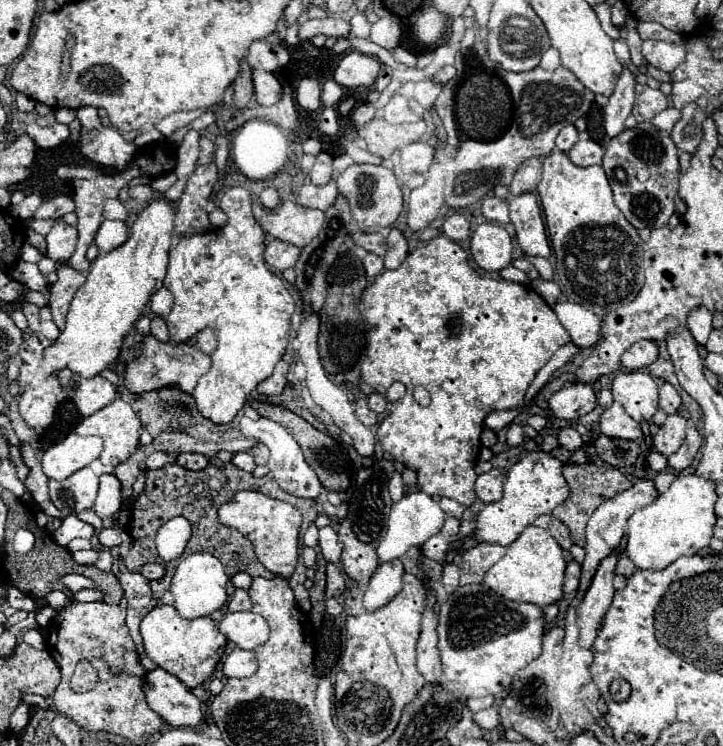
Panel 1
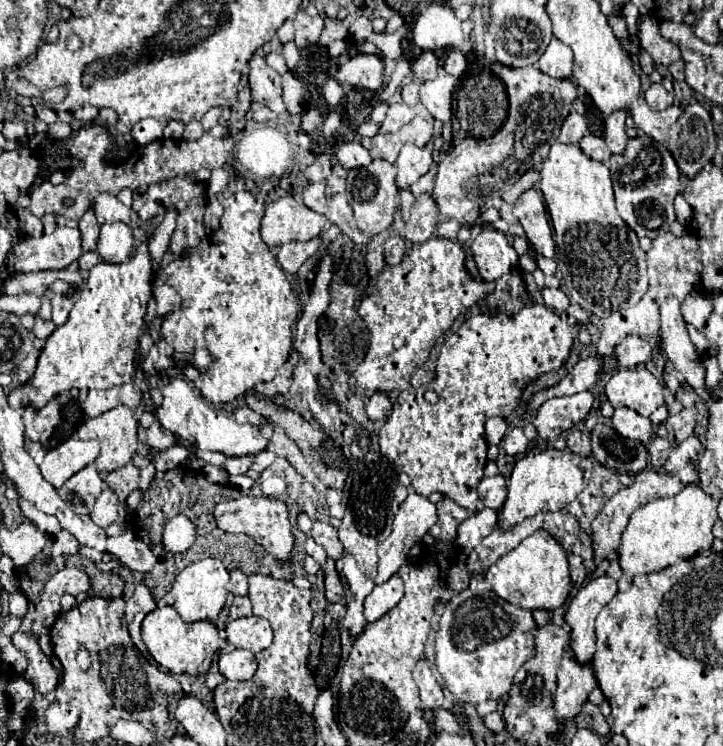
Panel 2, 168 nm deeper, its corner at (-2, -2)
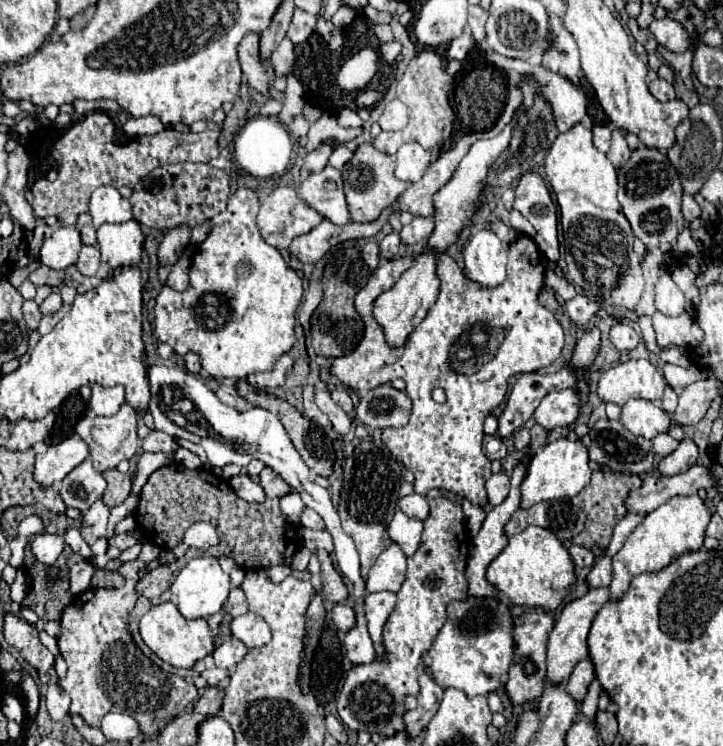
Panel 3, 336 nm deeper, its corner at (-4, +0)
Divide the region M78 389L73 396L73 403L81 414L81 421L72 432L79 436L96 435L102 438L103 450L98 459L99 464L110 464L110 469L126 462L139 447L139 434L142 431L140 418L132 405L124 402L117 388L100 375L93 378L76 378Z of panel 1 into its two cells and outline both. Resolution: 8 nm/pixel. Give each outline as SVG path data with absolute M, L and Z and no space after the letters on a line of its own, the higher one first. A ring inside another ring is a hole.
M100 375L93 378L76 378L78 389L73 396L81 417L91 416L119 397L117 388Z
M116 397L114 402L103 407L91 416L82 417L77 427L72 432L77 432L79 436L96 435L102 438L103 450L98 459L99 464L110 464L110 469L115 468L118 464L126 462L133 452L139 447L139 434L142 431L140 418L132 405L124 402L121 397Z

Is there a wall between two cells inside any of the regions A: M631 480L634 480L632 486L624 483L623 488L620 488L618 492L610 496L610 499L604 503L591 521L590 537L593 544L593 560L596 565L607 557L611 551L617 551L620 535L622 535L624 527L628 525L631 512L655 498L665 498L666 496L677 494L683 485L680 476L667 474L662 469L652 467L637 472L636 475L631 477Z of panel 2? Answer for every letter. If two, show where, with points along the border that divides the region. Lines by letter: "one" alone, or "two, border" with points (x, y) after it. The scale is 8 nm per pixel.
A: one

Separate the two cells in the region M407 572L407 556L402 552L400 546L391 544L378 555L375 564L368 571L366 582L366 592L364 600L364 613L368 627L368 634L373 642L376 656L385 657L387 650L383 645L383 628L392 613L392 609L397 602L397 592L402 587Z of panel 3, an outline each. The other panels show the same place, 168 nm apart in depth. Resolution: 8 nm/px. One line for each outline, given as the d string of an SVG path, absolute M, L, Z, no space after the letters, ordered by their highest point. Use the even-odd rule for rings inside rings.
M387 546L378 555L365 578L367 594L385 591L397 593L406 578L406 572L407 556L400 546Z
M378 592L365 595L364 613L368 634L373 642L376 656L385 657L387 650L383 645L383 628L397 602L397 593Z

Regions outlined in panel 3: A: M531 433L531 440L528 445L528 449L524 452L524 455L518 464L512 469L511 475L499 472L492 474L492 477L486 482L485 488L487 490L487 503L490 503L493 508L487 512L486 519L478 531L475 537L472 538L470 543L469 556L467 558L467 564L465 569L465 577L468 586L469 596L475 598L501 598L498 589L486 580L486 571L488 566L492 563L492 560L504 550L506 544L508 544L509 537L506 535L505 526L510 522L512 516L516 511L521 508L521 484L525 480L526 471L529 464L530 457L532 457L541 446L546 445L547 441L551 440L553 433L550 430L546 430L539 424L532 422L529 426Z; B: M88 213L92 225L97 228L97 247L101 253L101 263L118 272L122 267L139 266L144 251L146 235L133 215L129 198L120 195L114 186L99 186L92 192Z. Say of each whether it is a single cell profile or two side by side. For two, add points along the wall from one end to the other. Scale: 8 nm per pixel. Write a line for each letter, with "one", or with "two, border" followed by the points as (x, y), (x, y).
A: two, border (510, 476), (509, 490), (504, 499), (493, 507)
B: two, border (134, 219), (119, 223), (105, 222), (97, 229)

